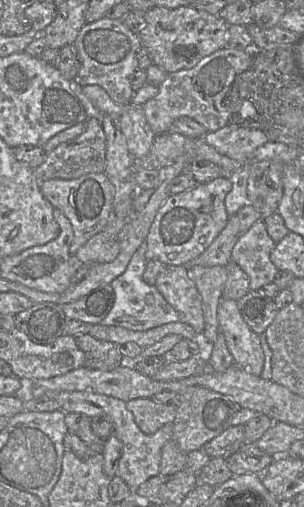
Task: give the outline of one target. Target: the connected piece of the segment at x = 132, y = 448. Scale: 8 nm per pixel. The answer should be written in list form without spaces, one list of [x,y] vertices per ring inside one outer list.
[[[26,383],[24,395],[31,395],[34,399],[53,399],[60,404],[65,413],[80,413],[91,419],[101,417],[111,422],[113,434],[123,444],[123,454],[120,458],[116,475],[122,478],[132,490],[136,490],[147,480],[160,474],[162,448],[172,439],[172,424],[165,424],[155,433],[147,435],[138,427],[133,414],[126,406],[126,402],[91,391],[52,391],[35,386],[33,383]]]

